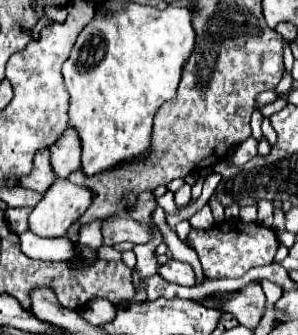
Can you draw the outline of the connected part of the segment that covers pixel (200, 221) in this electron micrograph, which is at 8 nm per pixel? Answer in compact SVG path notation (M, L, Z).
M206 205L206 207L202 207L192 219L190 219L190 225L194 227L194 229L212 229L214 227L214 217L212 217L212 211L210 211L210 207Z

